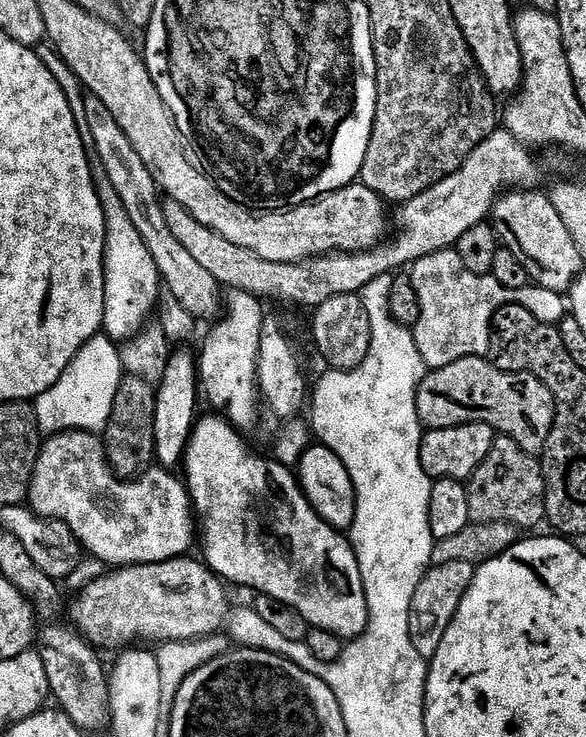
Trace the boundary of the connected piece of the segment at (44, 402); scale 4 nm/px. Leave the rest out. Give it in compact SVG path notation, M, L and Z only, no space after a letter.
M104 334L91 336L89 340L72 355L71 362L66 365L60 377L58 377L41 396L36 397L34 401L34 407L36 407L36 420L34 416L35 427L37 424L37 426L44 431L44 434L71 432L73 430L96 434L99 433L99 428L100 431L107 429L108 419L114 406L116 390L122 379L119 352L119 347L117 347L108 336Z

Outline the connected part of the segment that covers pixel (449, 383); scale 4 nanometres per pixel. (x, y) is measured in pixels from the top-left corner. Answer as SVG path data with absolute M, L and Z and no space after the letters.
M463 356L441 368L431 369L416 386L415 419L419 423L421 420L425 429L449 428L455 424L482 424L489 429L497 428L497 433L510 436L517 442L529 440L533 449L543 448L548 441L549 429L536 427L540 420L548 422L552 419L552 389L547 388L531 372L498 370L491 360L480 356Z

